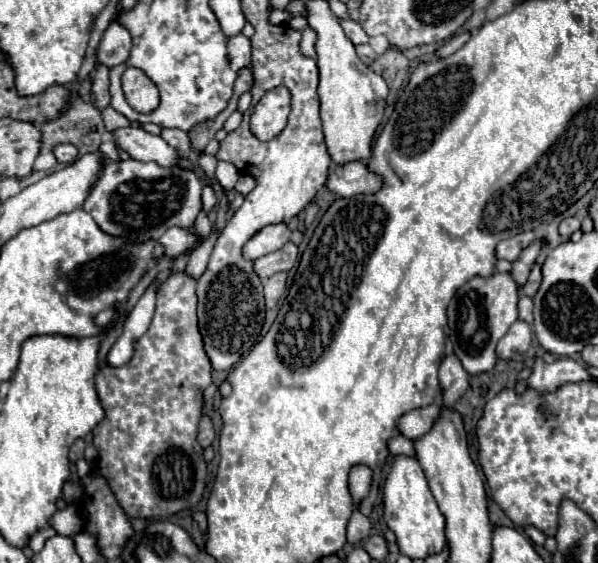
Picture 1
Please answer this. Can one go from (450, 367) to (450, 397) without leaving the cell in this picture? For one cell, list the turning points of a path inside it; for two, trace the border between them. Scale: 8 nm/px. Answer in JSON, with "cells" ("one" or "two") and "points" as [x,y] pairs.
{"cells":"one","points":[[461,382]]}

